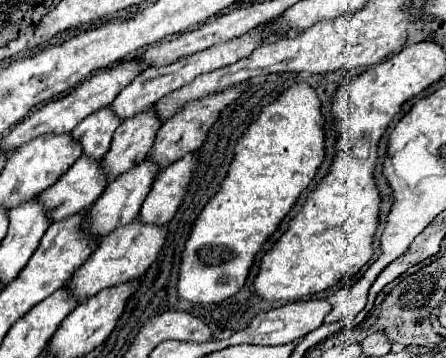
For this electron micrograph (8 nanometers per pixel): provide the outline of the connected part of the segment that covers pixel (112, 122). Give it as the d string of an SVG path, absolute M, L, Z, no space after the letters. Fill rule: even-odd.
M103 106L85 118L71 134L83 146L83 154L91 158L103 158L109 150L115 128L121 124L121 118L111 110L111 106Z

